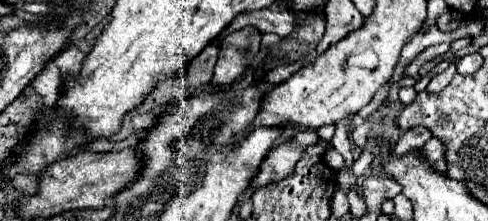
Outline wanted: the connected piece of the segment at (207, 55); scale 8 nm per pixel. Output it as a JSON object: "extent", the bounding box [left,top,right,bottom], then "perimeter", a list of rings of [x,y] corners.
{"extent":[187,44,219,86],"perimeter":[[[209,44],[191,60],[191,68],[187,68],[187,80],[191,86],[207,86],[213,78],[213,68],[219,58],[219,44]]]}

